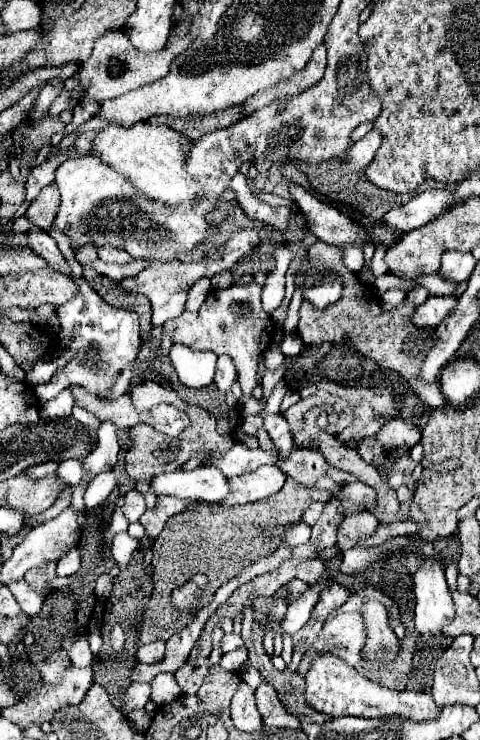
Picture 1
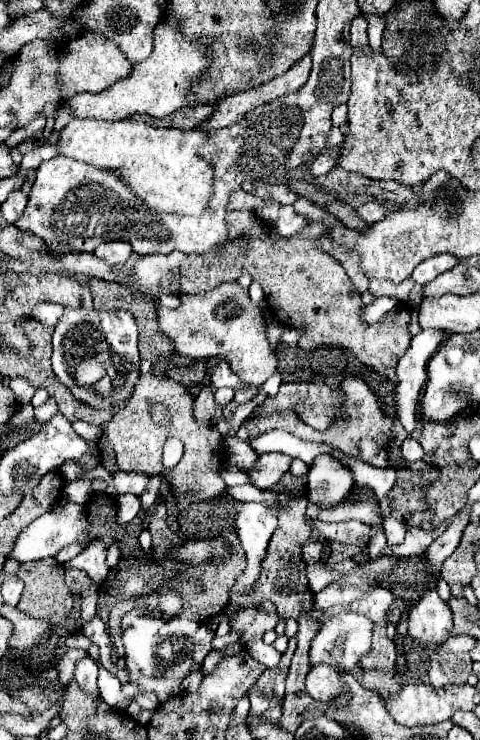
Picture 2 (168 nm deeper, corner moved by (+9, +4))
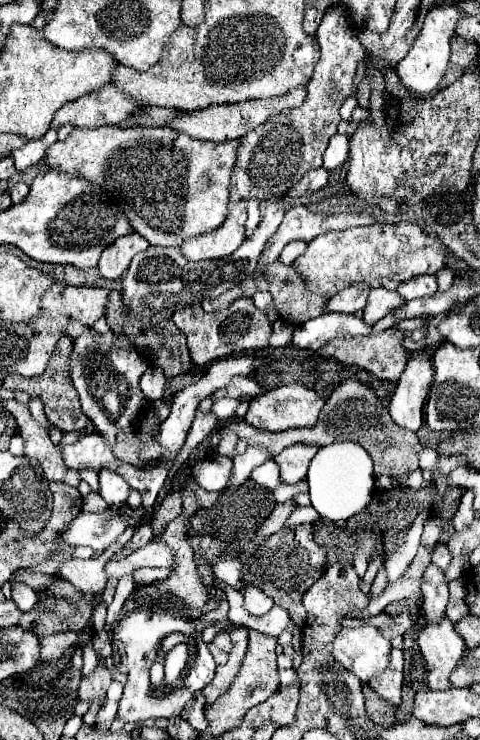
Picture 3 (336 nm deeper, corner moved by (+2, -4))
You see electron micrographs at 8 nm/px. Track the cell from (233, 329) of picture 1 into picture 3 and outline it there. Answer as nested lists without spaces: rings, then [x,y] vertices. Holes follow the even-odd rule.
[[[250,297],[236,299],[228,309],[208,313],[200,305],[190,305],[172,315],[174,325],[186,335],[190,357],[196,365],[208,365],[216,359],[234,355],[242,349],[262,349],[268,347],[268,337],[272,335],[272,325],[268,317],[256,309]]]

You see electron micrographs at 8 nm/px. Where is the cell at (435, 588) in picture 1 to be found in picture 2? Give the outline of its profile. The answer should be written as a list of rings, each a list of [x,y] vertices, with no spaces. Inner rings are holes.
[[[429,589],[421,599],[419,603],[415,603],[415,607],[409,611],[409,635],[417,641],[423,641],[423,643],[435,643],[435,645],[441,645],[447,637],[449,637],[449,629],[453,627],[453,619],[451,619],[451,609],[449,605],[437,595],[435,589]]]

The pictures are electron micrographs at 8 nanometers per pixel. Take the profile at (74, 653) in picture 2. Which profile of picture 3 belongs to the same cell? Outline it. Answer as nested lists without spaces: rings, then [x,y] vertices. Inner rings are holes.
[[[98,665],[92,675],[82,677],[80,699],[82,701],[94,701],[94,699],[100,699],[100,697],[104,699],[110,683],[112,683],[112,673],[104,665]]]

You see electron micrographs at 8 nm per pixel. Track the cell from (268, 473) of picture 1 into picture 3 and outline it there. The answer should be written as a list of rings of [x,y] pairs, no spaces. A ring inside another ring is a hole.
[[[294,443],[274,457],[284,483],[298,483],[306,477],[308,465],[320,447],[316,443]]]

